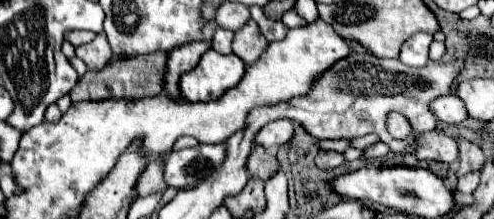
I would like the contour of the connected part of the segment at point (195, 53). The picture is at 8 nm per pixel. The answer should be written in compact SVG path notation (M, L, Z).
M189 42L187 46L179 46L173 52L169 52L169 64L165 74L165 90L171 98L181 98L179 94L179 76L187 70L191 70L199 58L211 50L209 42Z

